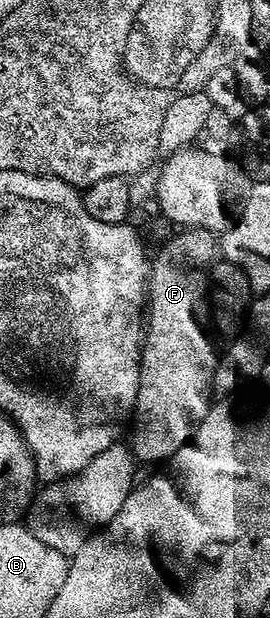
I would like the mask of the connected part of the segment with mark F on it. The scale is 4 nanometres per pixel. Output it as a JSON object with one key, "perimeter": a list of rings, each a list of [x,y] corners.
{"perimeter":[[[161,262],[155,268],[153,277],[153,315],[151,330],[141,344],[139,360],[139,388],[135,398],[131,441],[129,448],[136,460],[143,463],[159,463],[170,460],[171,456],[190,443],[195,428],[212,410],[213,384],[215,368],[219,365],[219,353],[215,351],[215,343],[207,336],[207,331],[199,319],[199,310],[203,307],[203,299],[209,295],[209,279],[206,274],[194,270],[189,265],[185,269],[174,268],[170,263]]]}

